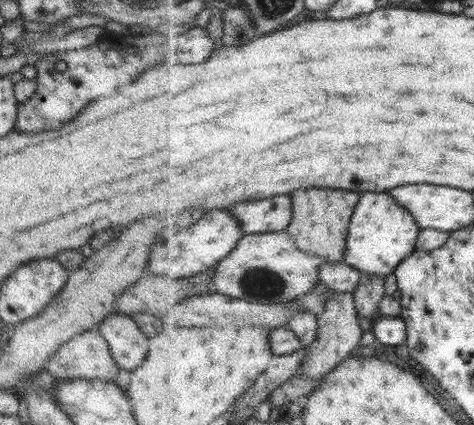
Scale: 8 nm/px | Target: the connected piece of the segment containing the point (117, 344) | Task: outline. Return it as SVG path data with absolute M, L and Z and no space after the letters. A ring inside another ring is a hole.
M109 314L97 327L118 368L132 371L141 366L149 350L147 336L125 314Z

